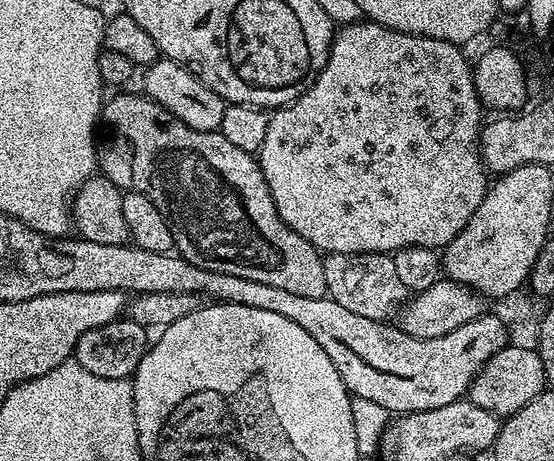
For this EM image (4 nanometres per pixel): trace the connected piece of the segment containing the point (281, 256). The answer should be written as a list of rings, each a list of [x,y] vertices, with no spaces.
[[[127,93],[112,94],[115,96],[112,99],[110,96],[103,104],[101,142],[97,147],[97,167],[105,178],[113,181],[113,185],[119,187],[120,191],[141,193],[145,197],[149,197],[153,201],[153,205],[157,205],[157,209],[161,209],[165,221],[173,233],[174,250],[201,269],[209,269],[217,273],[229,273],[233,277],[245,277],[245,281],[261,281],[261,285],[274,285],[277,289],[285,289],[297,297],[324,298],[327,295],[327,286],[325,285],[323,255],[309,241],[305,241],[305,237],[301,237],[301,233],[289,229],[289,225],[285,225],[285,221],[281,221],[277,205],[273,203],[273,197],[269,193],[269,185],[265,183],[265,177],[259,168],[258,158],[252,152],[237,149],[237,145],[225,141],[225,137],[219,131],[202,131],[185,125],[185,121],[173,117],[173,113],[169,113],[169,109],[165,109],[156,99],[149,98],[145,93],[138,93],[139,95],[123,94]]]

